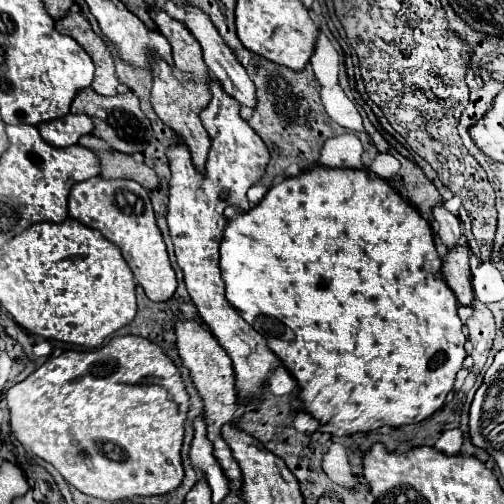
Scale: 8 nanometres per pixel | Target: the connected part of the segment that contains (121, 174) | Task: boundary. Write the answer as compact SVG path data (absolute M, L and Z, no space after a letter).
M82 136L80 146L90 148L102 164L102 178L114 180L114 178L128 178L136 180L146 190L154 190L158 186L158 176L152 168L148 168L144 162L136 162L132 156L122 154L114 148L110 148L104 140L98 140L96 136Z

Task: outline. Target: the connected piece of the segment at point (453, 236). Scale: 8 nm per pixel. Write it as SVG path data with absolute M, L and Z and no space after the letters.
M436 204L432 208L432 214L436 218L436 222L440 224L440 230L438 230L438 236L442 240L442 244L446 248L454 248L458 244L458 238L462 234L462 228L460 228L460 222L458 218L454 218L446 208L444 204Z

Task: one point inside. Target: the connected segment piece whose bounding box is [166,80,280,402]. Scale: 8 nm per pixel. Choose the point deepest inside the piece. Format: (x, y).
(237, 160)

